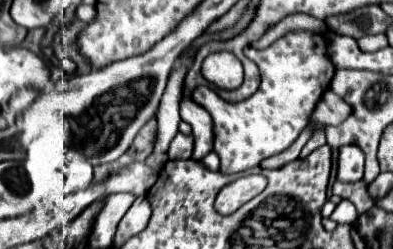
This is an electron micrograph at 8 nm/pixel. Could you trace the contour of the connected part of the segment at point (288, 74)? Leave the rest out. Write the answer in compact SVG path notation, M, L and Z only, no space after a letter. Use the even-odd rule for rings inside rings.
M291 31L267 49L245 49L245 55L261 71L261 93L251 95L239 103L227 103L217 93L199 85L191 91L191 99L201 105L213 119L213 151L219 155L219 173L241 173L263 159L285 151L299 133L333 79L333 61L327 55L329 39L321 33Z

